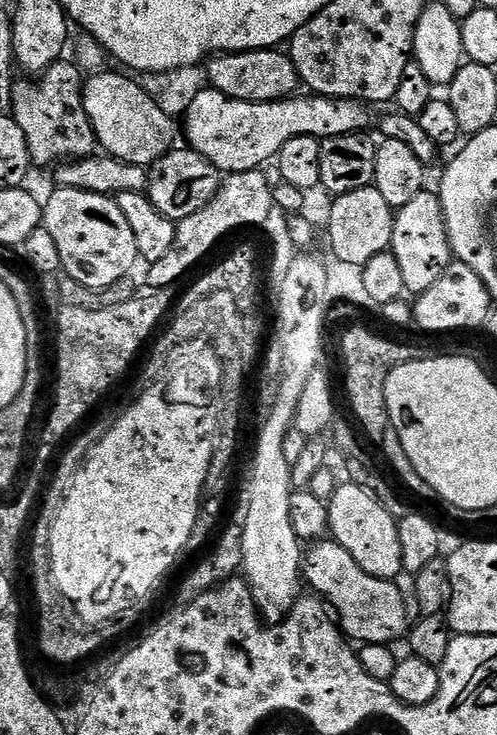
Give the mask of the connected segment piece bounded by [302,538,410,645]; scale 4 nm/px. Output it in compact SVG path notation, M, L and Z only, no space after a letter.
M321 539L303 553L302 576L306 584L308 582L313 588L309 589L327 601L331 611L338 617L339 627L353 641L391 645L392 640L400 635L401 639L409 631L410 619L404 613L404 596L400 593L399 583L366 574L366 570L362 570L358 562L354 562L354 558L350 558L350 554L346 554L346 550L335 540Z

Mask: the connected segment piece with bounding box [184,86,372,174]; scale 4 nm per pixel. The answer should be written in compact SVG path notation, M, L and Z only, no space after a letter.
M209 86L204 91L198 94L197 98L194 99L192 102L189 110L184 115L184 121L186 121L186 138L187 145L196 152L200 152L203 157L207 158L212 165L214 165L217 169L224 174L231 174L231 173L244 173L244 172L251 172L257 171L264 166L264 163L268 161L273 161L276 156L279 155L282 146L286 144L286 142L290 142L291 138L296 137L314 137L319 141L327 140L330 137L340 137L340 136L349 136L349 135L357 135L367 131L366 129L372 122L372 116L369 111L369 105L364 103L360 100L354 99L338 99L336 97L330 96L317 96L312 94L304 94L308 96L293 96L288 99L278 100L277 102L252 102L252 101L244 101L242 99L234 99L224 93L222 91L218 91L215 88Z

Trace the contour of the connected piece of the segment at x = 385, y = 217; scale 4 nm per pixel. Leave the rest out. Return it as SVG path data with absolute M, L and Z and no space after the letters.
M369 186L362 190L350 190L350 194L342 194L331 201L332 209L328 212L328 244L332 247L332 256L342 262L348 262L359 266L366 265L370 258L389 251L392 246L392 231L396 221L394 209L382 194L378 194L375 186Z

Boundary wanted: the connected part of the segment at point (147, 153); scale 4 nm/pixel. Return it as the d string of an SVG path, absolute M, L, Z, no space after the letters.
M97 71L89 75L84 81L84 105L86 114L94 126L96 143L109 157L126 164L138 164L141 166L151 166L156 161L162 159L167 152L172 151L176 136L176 128L173 117L163 112L162 108L141 86L138 86L131 75L120 72Z

